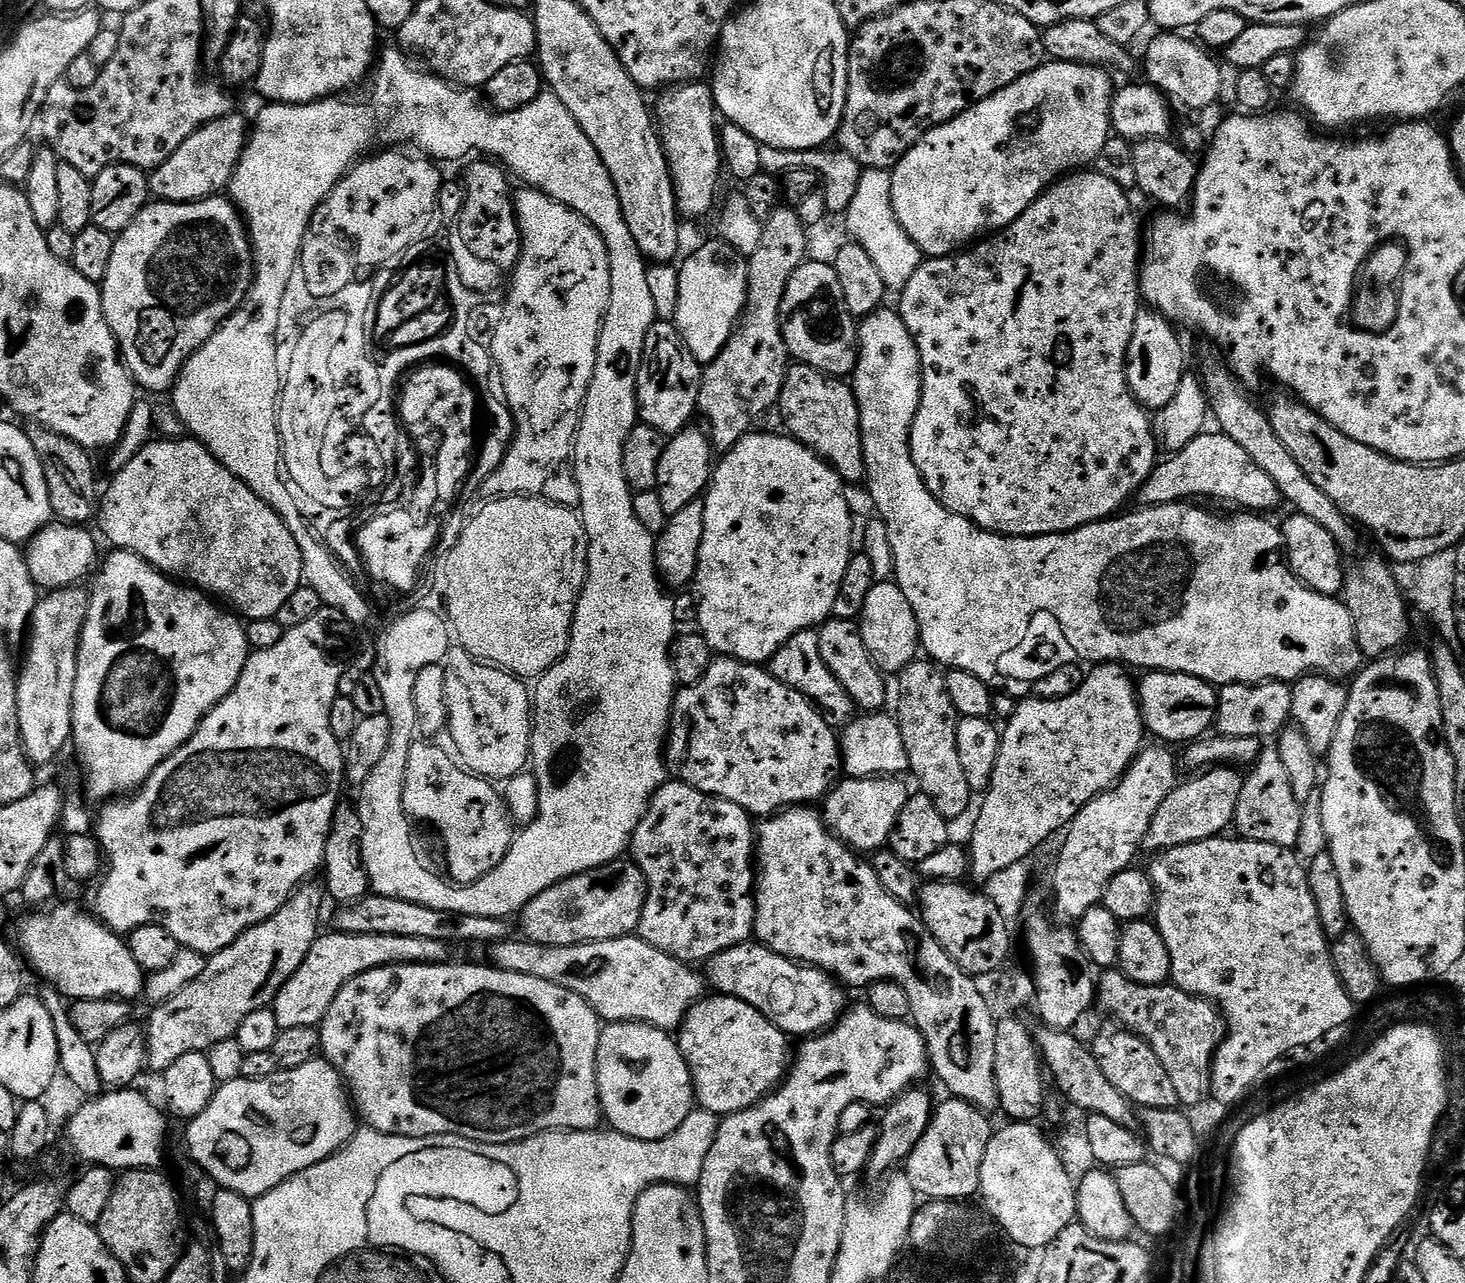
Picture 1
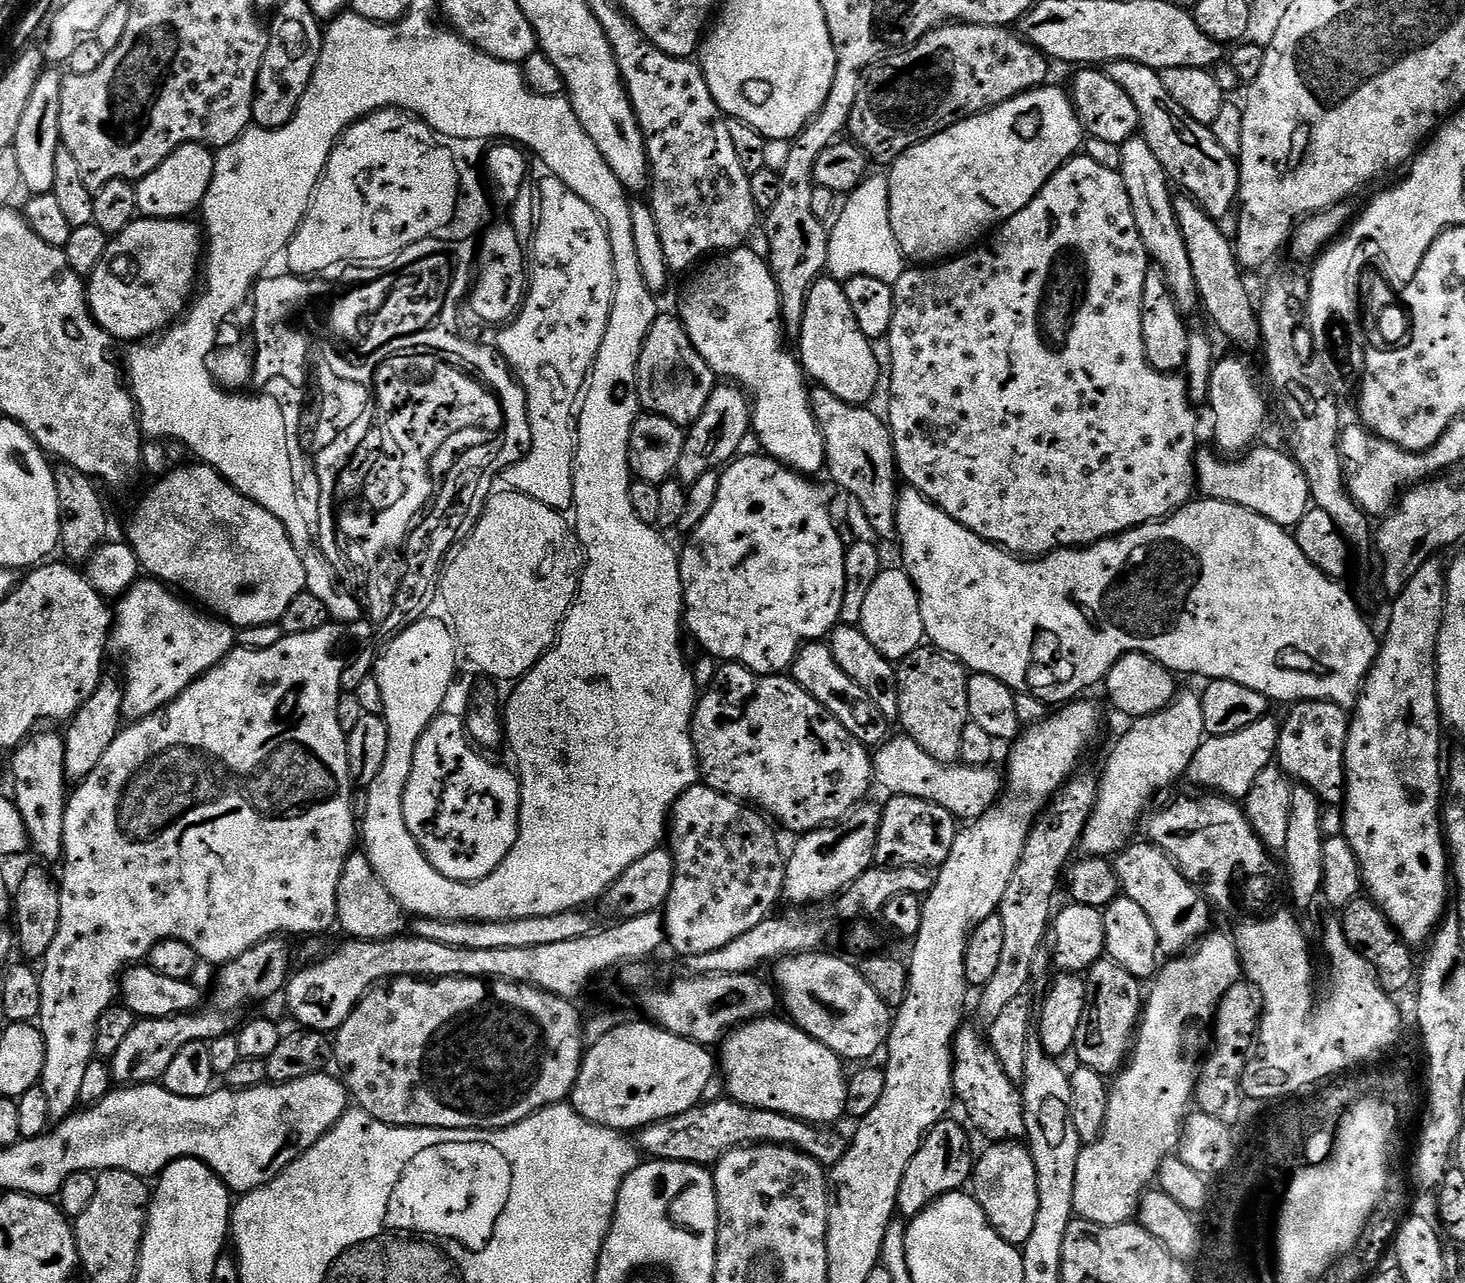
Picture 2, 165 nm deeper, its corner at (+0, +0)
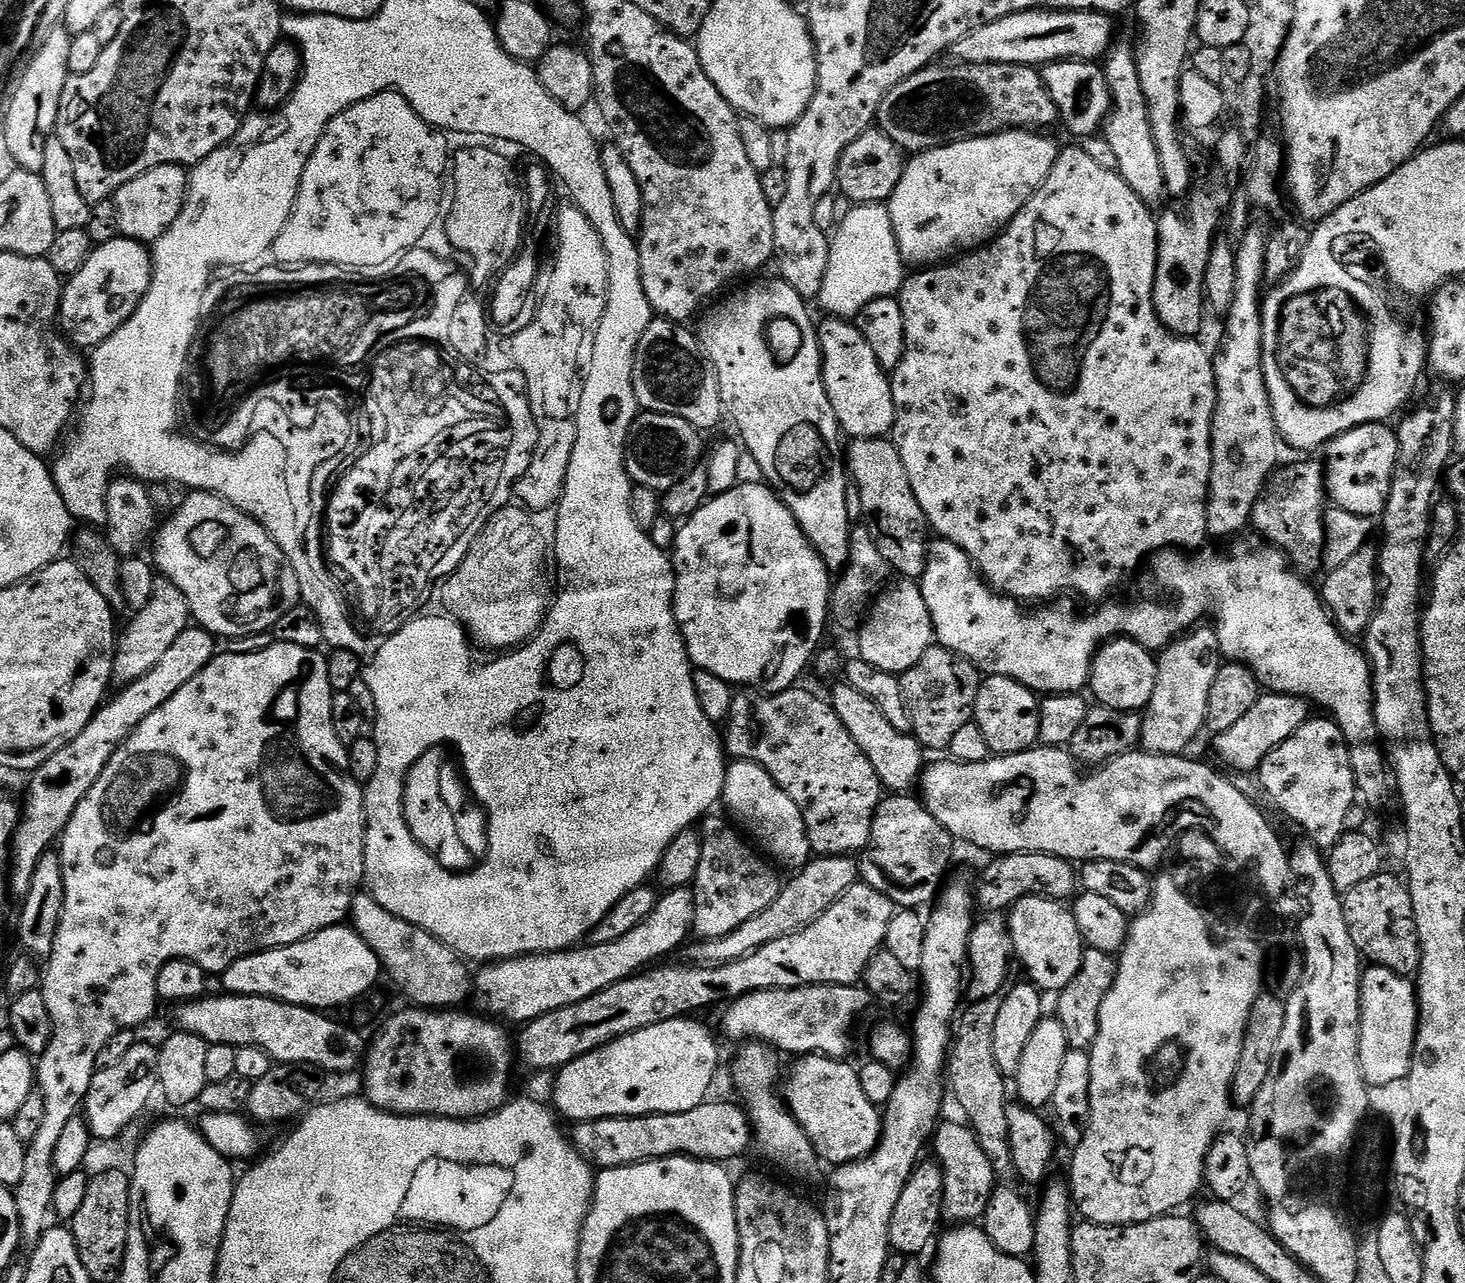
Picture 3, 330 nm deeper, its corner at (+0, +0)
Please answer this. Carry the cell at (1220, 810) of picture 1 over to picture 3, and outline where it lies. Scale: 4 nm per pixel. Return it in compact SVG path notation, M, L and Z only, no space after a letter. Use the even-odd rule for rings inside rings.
M1281 692L1261 695L1260 700L1250 706L1250 711L1236 725L1230 726L1230 730L1215 733L1217 758L1225 764L1225 769L1255 773L1272 748L1282 746L1282 742L1286 742L1290 734L1294 734L1309 720L1308 708L1310 709L1309 701L1302 696Z

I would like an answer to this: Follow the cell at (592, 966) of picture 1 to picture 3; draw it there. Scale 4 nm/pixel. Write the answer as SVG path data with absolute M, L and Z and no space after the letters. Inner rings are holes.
M807 984L801 988L764 988L761 992L747 992L744 996L735 997L735 999L725 1007L729 1008L724 1012L724 1032L732 1040L771 1044L773 1048L779 1050L781 1053L793 1052L793 1057L796 1058L813 1054L817 1056L835 1056L837 1058L844 1058L847 1057L847 1052L852 1048L852 1027L855 1026L856 1019L867 1010L868 1000L870 1001L868 989L863 986L857 986L856 984Z

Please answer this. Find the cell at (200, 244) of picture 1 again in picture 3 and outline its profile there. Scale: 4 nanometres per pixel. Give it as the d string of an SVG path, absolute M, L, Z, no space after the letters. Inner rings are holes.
M117 238L95 245L90 258L86 258L86 266L78 274L67 277L63 285L58 317L63 335L77 349L95 350L138 310L151 281L152 253L139 240Z

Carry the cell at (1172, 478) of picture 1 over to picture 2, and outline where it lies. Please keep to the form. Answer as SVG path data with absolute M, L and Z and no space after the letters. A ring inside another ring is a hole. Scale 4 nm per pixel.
M1201 447L1196 454L1196 487L1199 495L1205 500L1230 502L1234 506L1242 506L1254 514L1262 514L1262 518L1278 526L1289 530L1295 529L1296 524L1302 522L1302 518L1313 503L1310 482L1307 481L1307 476L1298 462L1287 451L1284 453L1276 448L1260 447L1253 447L1239 458L1225 458L1211 447L1210 449Z

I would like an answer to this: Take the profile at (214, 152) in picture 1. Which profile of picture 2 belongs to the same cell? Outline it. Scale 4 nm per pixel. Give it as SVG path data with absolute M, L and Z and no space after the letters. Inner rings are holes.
M184 144L175 148L170 155L150 174L135 181L136 210L141 217L149 220L178 220L195 213L210 190L214 178L216 158L207 144Z

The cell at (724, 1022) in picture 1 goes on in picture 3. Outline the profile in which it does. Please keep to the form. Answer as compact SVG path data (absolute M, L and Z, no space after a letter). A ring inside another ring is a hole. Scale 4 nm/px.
M835 1056L799 1057L782 1084L785 1104L810 1138L817 1157L831 1166L863 1160L880 1143L882 1112L862 1091L859 1071Z

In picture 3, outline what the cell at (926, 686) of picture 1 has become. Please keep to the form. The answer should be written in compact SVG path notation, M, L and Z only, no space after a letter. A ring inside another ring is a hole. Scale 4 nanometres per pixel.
M933 646L910 670L900 676L904 695L904 708L910 714L911 735L925 749L943 753L953 740L954 734L962 730L973 719L972 707L976 704L982 673L972 662L949 648Z

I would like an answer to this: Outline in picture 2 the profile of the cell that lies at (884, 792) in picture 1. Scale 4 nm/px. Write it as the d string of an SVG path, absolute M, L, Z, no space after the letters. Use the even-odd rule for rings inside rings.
M865 802L853 808L843 820L803 833L797 839L800 841L796 849L786 856L783 899L792 904L812 904L815 900L831 901L839 897L862 873L873 867L880 814L879 807Z

